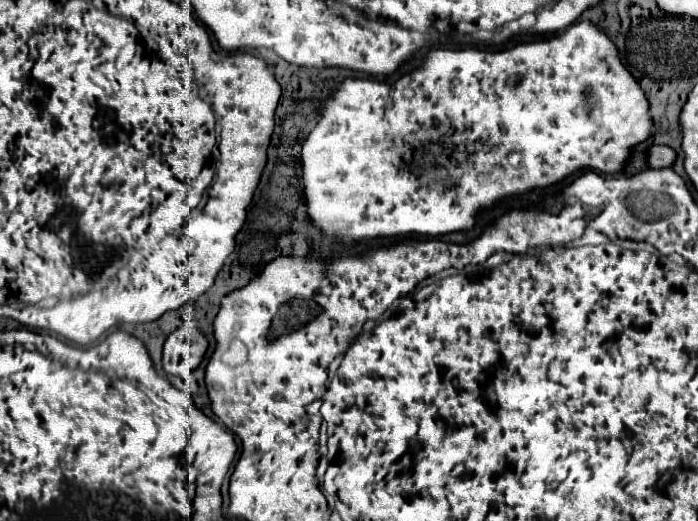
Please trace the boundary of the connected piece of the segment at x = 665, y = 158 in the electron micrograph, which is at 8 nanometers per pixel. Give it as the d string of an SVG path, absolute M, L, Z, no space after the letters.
M665 145L651 147L651 151L649 151L649 165L655 167L655 169L673 167L675 159L677 159L677 153L671 147L665 147Z

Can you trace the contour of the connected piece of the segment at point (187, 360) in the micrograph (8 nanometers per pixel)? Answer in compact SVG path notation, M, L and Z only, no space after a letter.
M179 327L173 331L163 349L163 369L167 375L181 375L193 371L209 349L207 337L193 327Z

